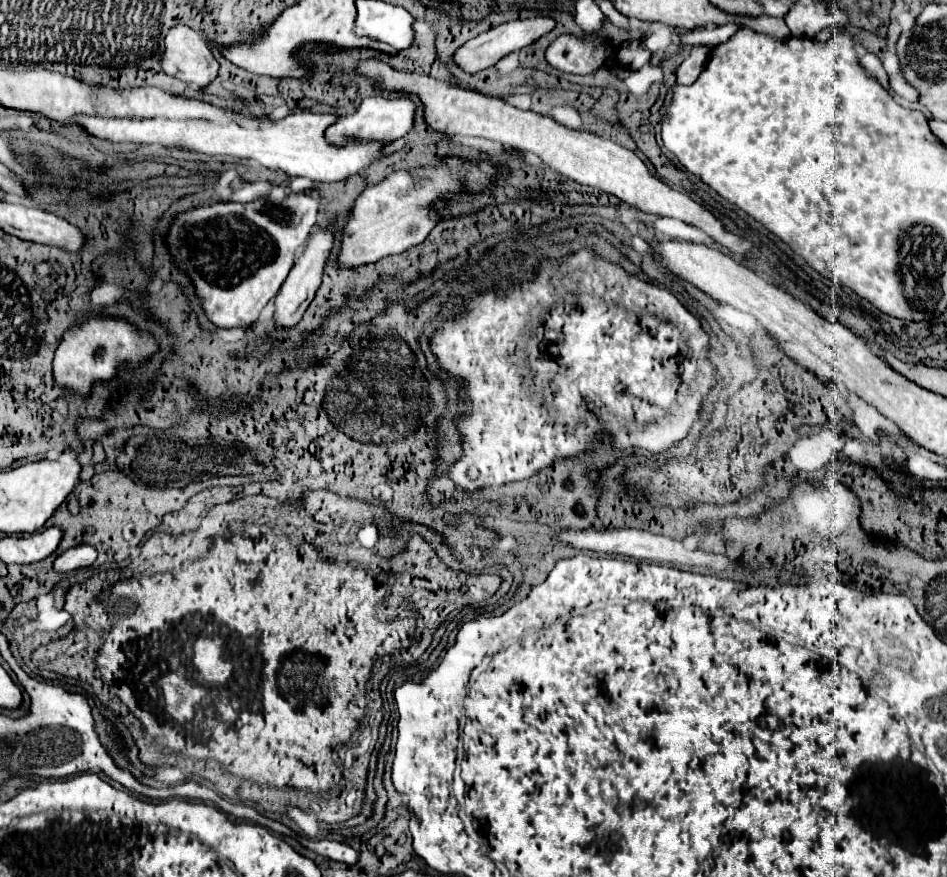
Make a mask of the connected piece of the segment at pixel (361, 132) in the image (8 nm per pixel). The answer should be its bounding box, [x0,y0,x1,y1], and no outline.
[325,95,415,147]

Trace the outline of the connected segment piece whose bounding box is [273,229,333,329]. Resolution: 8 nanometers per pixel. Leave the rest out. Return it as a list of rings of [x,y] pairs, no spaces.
[[[325,229],[325,231],[313,231],[313,235],[309,237],[307,241],[307,249],[303,251],[303,255],[299,257],[299,261],[293,265],[293,269],[289,271],[289,277],[285,279],[283,287],[281,287],[281,293],[277,293],[273,305],[273,323],[275,327],[279,329],[291,329],[295,327],[305,309],[309,307],[309,303],[313,301],[315,297],[315,291],[319,289],[321,285],[321,273],[323,273],[323,265],[329,261],[329,251],[333,247],[333,235],[331,235],[331,229]]]

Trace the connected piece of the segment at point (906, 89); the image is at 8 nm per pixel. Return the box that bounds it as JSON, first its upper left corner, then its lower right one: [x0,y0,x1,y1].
[890,76,917,101]

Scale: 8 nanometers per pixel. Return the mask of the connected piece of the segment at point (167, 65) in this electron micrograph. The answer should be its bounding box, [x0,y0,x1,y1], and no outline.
[161,25,219,89]

